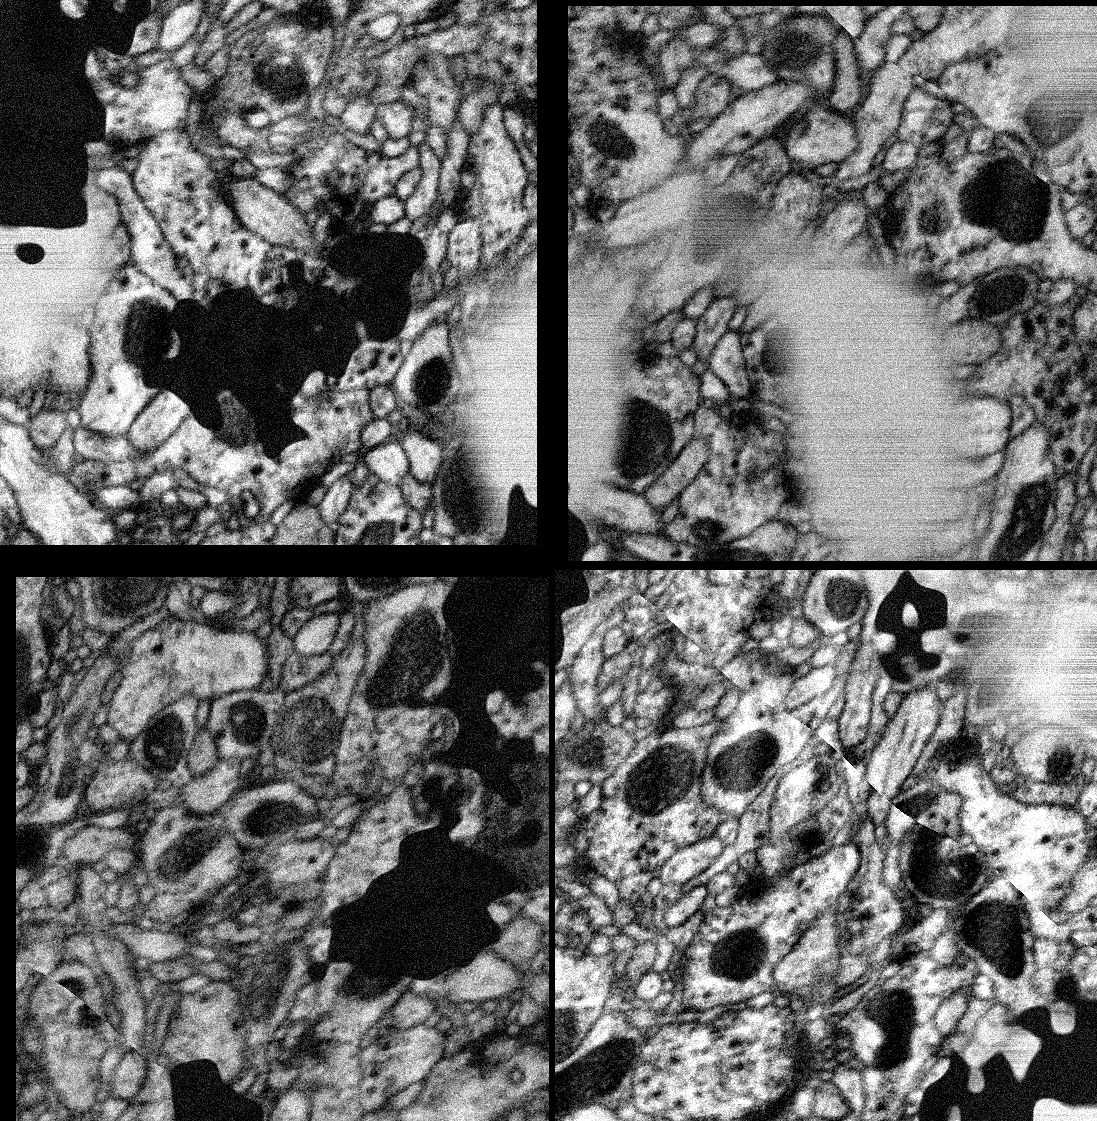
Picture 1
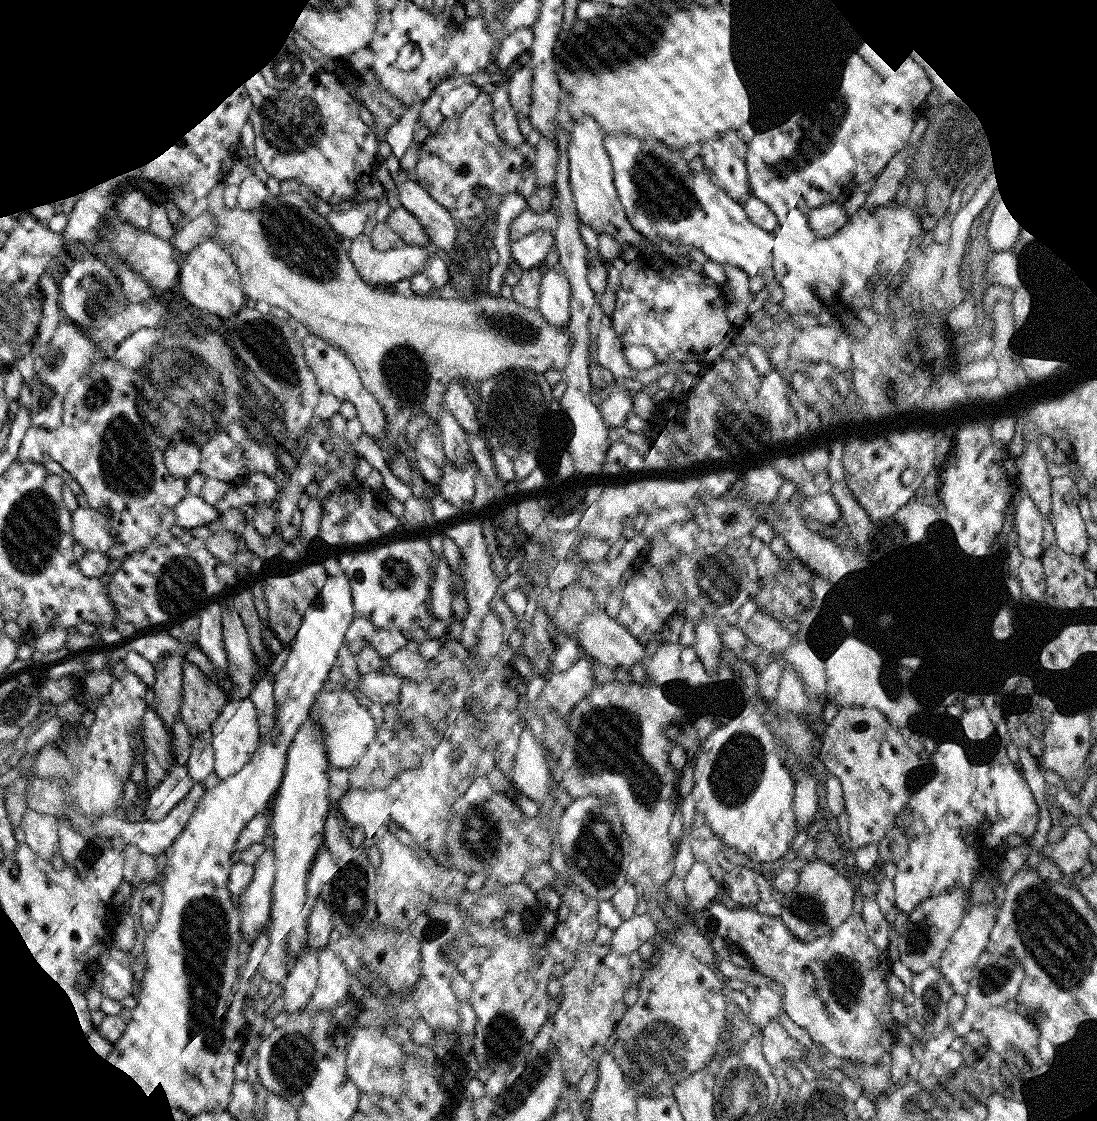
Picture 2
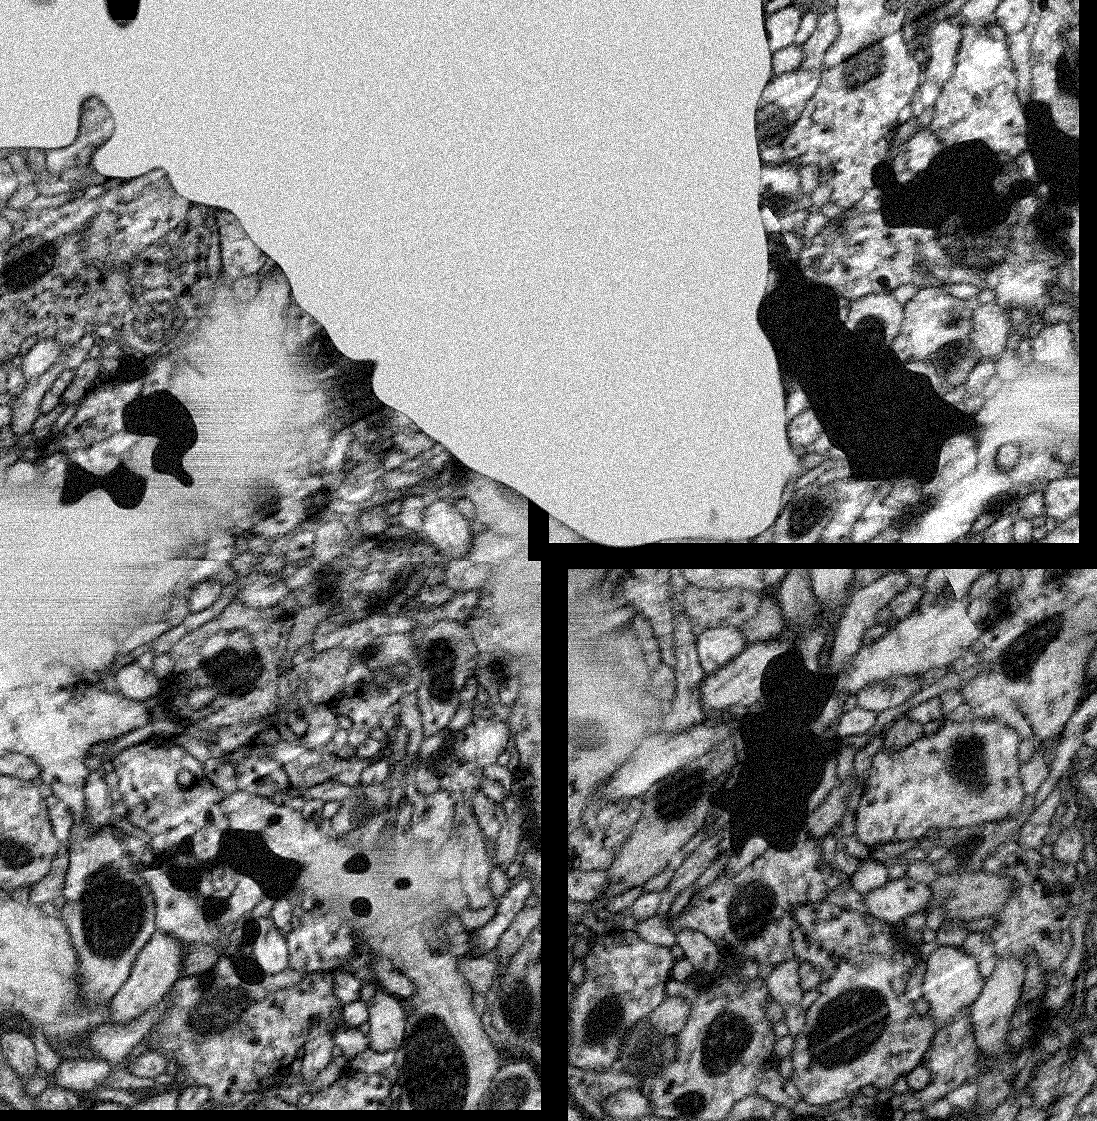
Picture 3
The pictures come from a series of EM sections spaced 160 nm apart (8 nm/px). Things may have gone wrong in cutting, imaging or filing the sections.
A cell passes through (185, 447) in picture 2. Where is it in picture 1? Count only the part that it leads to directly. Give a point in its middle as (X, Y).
(683, 470)

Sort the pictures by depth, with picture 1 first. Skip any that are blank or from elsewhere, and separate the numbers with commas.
1, 3, 2

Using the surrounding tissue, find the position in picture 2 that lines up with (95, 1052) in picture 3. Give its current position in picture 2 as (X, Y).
(582, 52)

